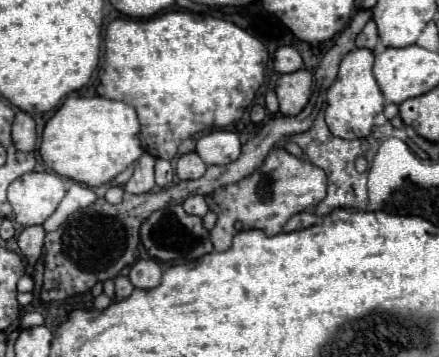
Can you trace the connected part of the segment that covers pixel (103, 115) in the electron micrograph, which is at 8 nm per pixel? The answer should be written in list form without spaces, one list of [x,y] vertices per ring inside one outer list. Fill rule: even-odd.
[[[98,95],[80,99],[68,97],[44,127],[40,155],[58,175],[88,187],[98,187],[112,181],[120,171],[142,157],[144,151],[140,147],[138,133],[140,121],[132,105]]]

